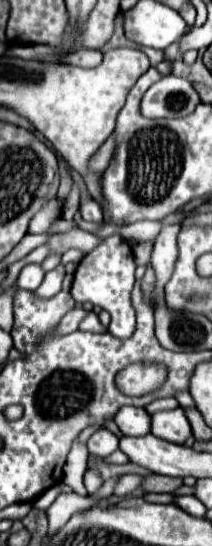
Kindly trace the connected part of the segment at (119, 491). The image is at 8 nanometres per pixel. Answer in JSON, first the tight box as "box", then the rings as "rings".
{"box":[113,474,143,498],"rings":[[[131,474],[131,480],[125,480],[125,476],[123,476],[123,478],[119,480],[119,484],[117,484],[117,488],[115,488],[113,496],[125,498],[125,496],[133,494],[133,492],[139,488],[139,482],[143,482],[143,478],[141,478],[141,476],[137,476],[137,474]]]}

